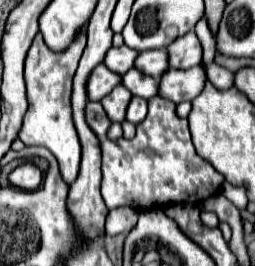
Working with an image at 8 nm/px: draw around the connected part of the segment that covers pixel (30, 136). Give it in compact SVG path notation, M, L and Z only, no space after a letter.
M38 34L28 50L26 56L26 70L24 70L24 80L26 80L26 94L28 94L28 112L24 116L22 130L18 138L26 146L44 146L48 148L58 164L62 178L72 184L78 176L78 166L80 166L80 142L78 134L72 122L72 110L70 110L70 92L72 92L72 78L78 68L78 60L82 56L82 50L86 46L86 34L78 34L74 44L62 52L56 54L50 48L46 48L46 42L42 40L42 34Z

